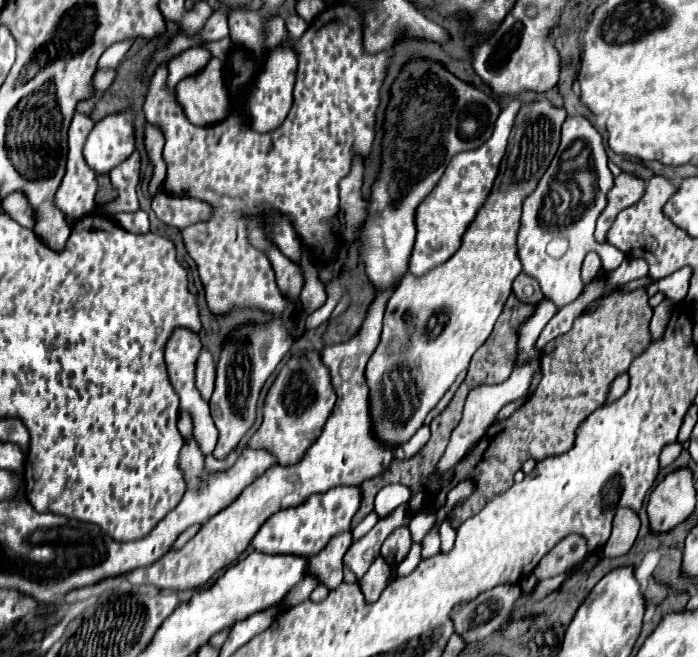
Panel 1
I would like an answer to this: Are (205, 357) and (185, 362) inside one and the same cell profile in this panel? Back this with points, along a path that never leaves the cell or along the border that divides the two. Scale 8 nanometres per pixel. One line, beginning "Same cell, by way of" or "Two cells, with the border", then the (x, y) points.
Two cells, with the border (203, 348), (199, 360), (197, 361), (195, 371), (195, 383), (197, 389), (200, 391), (200, 394), (202, 395), (202, 398), (207, 403), (209, 403)

